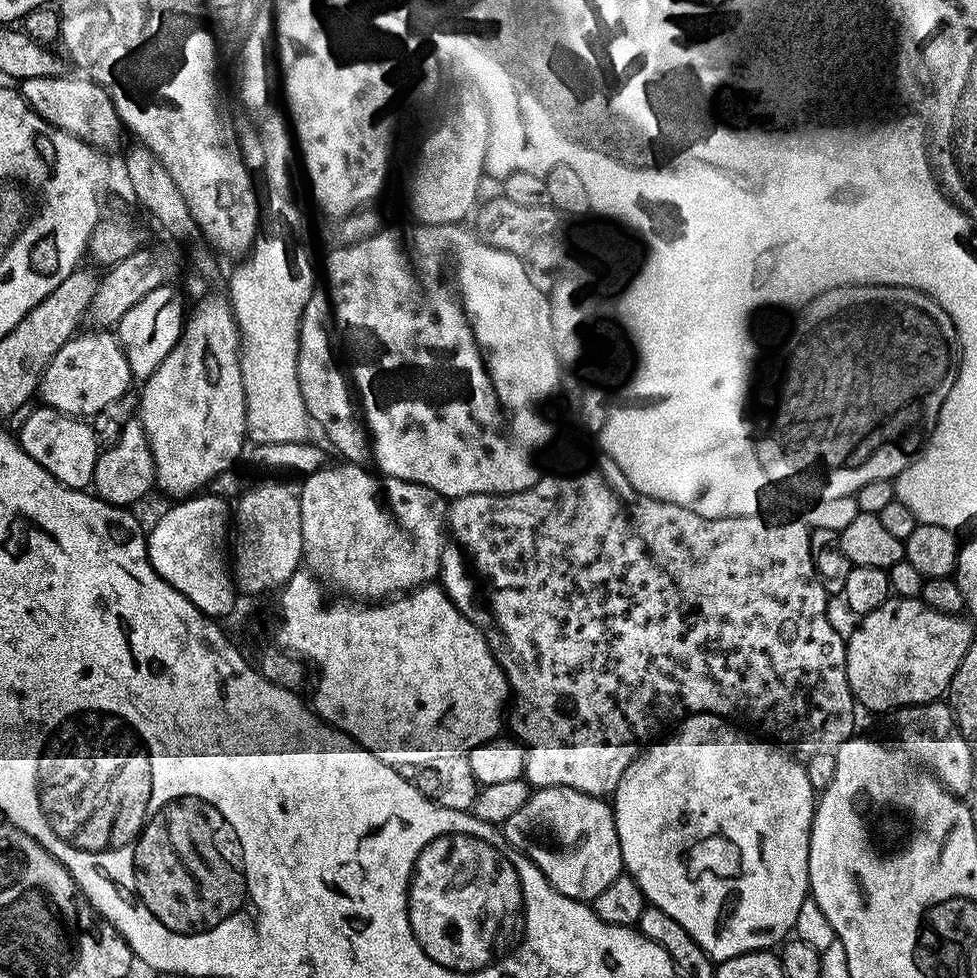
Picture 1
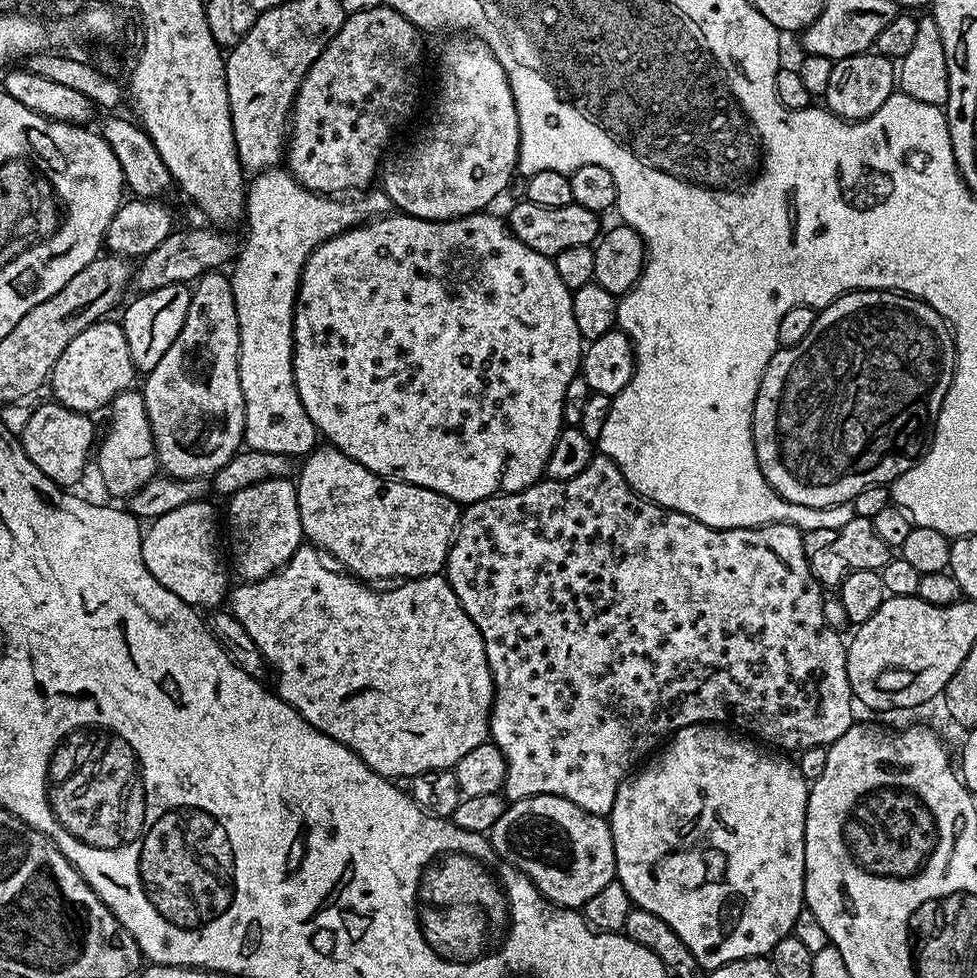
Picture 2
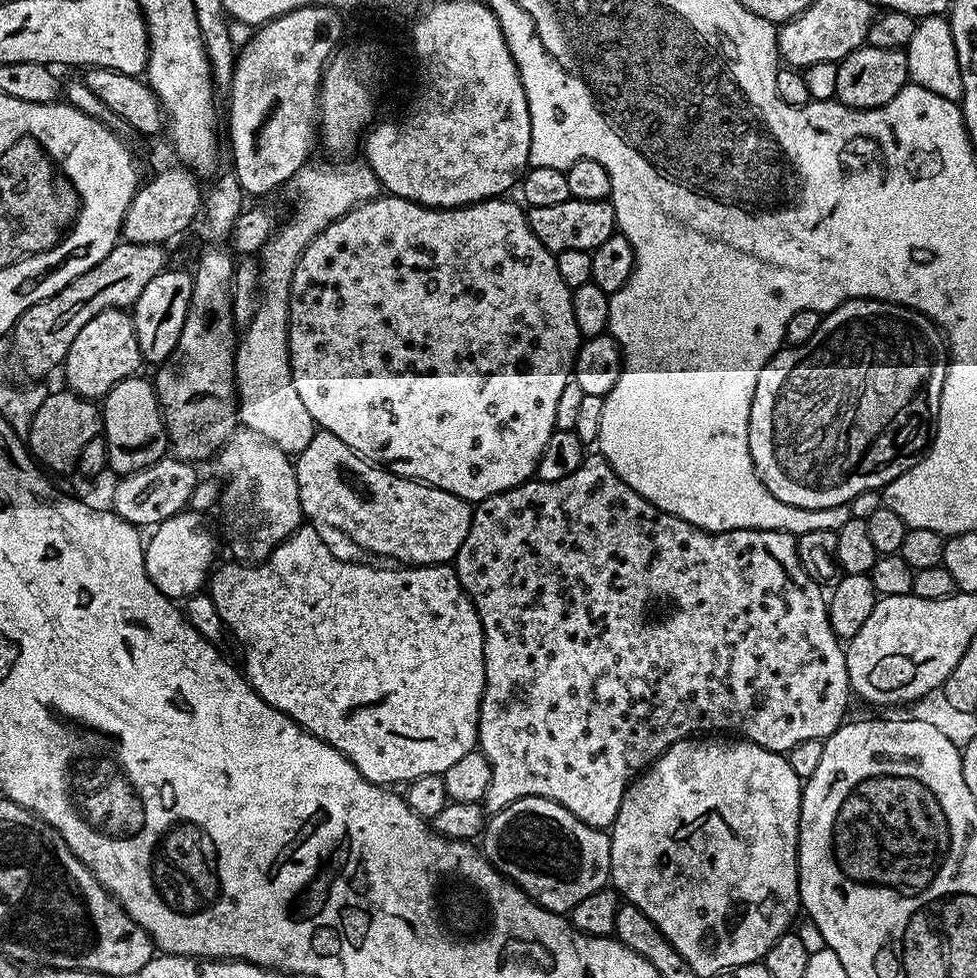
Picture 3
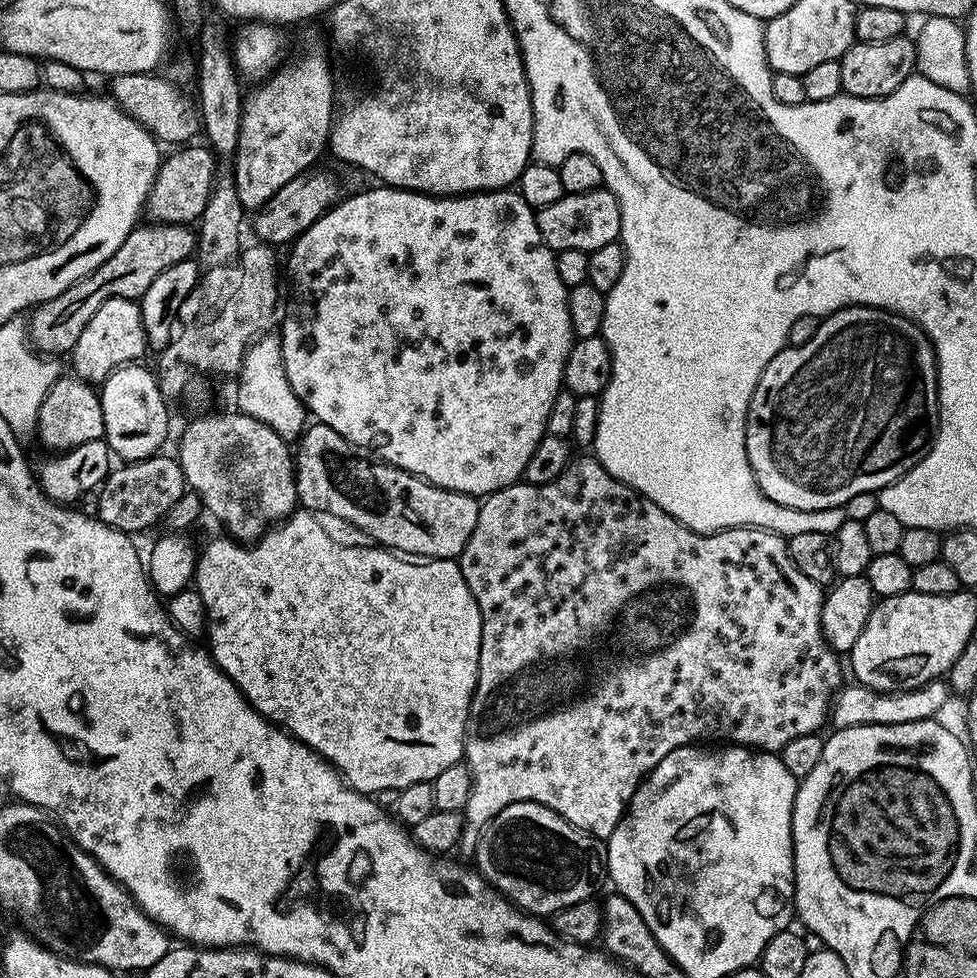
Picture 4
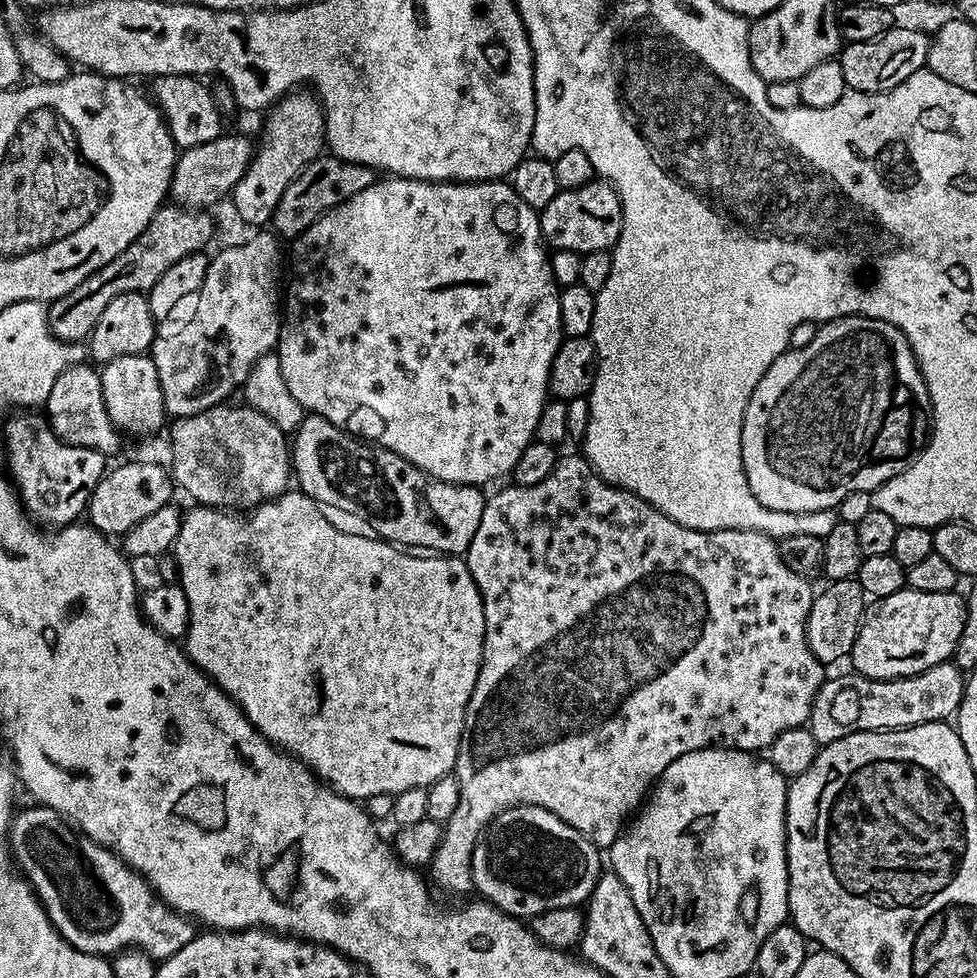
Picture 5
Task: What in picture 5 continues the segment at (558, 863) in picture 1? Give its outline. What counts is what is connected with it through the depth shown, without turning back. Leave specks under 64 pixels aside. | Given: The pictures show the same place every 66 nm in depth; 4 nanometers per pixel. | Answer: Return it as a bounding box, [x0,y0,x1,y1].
[472,804,602,918]

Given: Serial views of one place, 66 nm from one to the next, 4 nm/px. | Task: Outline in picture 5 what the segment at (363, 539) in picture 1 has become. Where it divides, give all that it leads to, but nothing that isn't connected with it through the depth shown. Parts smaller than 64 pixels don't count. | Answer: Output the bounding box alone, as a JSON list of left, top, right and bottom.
[290,414,486,554]

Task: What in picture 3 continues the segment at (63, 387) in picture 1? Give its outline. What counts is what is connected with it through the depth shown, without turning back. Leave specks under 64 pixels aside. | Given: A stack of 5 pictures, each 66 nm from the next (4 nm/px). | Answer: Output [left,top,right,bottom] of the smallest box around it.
[62,308,142,402]

